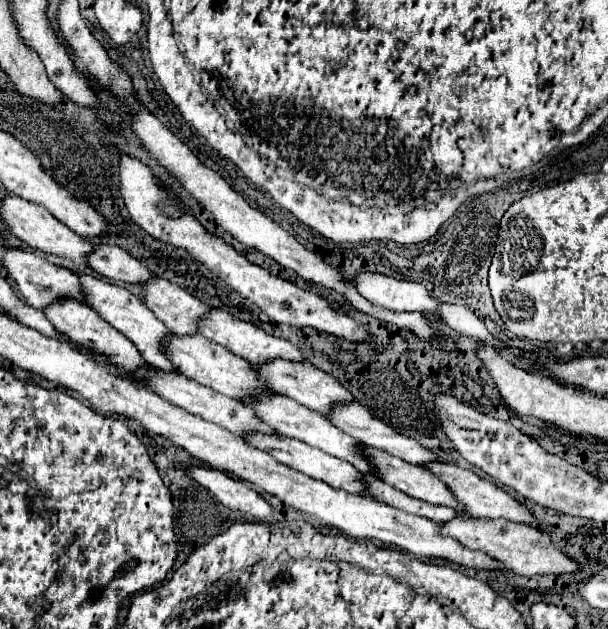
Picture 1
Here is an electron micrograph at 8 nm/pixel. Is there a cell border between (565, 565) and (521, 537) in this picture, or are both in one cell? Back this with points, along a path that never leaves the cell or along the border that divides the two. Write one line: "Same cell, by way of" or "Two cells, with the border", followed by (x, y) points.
Same cell, by way of (542, 550)

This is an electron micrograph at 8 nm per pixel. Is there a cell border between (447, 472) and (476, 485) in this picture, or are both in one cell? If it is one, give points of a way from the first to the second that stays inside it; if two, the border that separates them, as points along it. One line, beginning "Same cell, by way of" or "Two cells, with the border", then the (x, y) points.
Same cell, by way of (462, 477)

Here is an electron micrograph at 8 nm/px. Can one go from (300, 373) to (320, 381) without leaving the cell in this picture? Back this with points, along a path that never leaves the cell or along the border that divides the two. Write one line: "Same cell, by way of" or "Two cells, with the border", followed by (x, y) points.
Same cell, by way of (310, 378)

